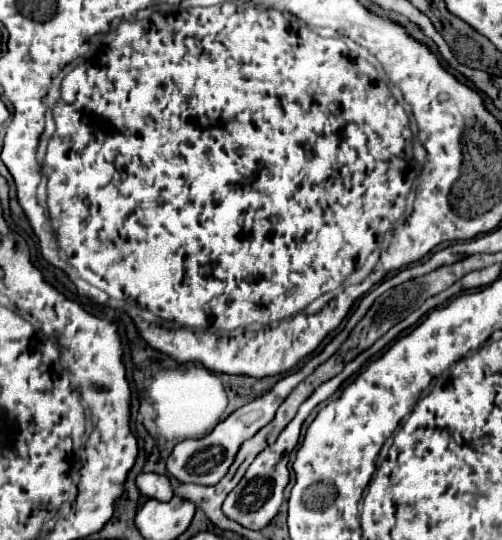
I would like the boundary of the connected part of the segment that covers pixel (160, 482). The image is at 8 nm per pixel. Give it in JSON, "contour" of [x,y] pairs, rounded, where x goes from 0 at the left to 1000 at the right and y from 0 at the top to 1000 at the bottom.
{"contour":[[[279,876],[271,883],[271,898],[275,898],[283,917],[307,920],[315,928],[339,928],[339,920],[347,917],[347,902],[343,902],[343,894],[339,894],[339,887],[331,880]]]}

